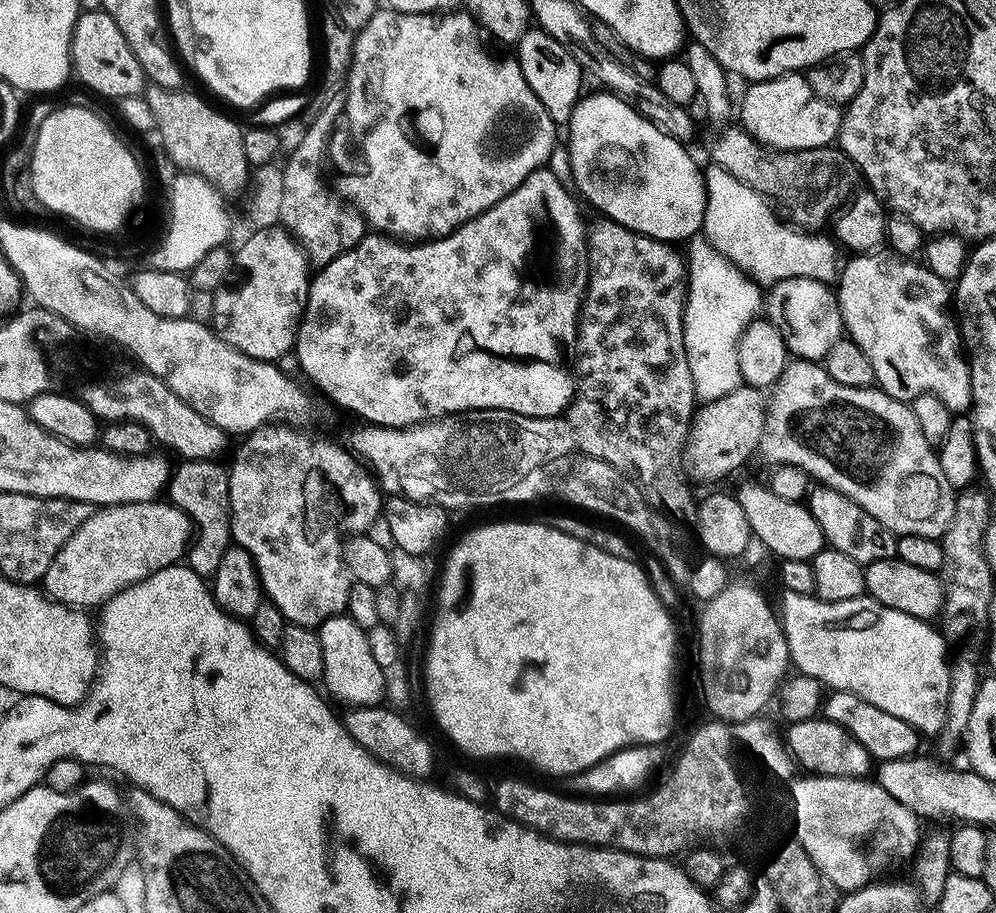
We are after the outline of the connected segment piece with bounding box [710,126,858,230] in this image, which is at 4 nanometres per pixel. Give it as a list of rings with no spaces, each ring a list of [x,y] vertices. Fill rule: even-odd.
[[[725,127],[719,133],[721,136],[713,142],[711,163],[726,170],[726,174],[734,174],[738,182],[750,186],[750,190],[757,192],[777,209],[785,208],[789,216],[787,219],[793,225],[804,230],[823,229],[820,227],[828,219],[829,223],[837,209],[849,199],[853,191],[852,175],[855,177],[858,169],[839,147],[782,152],[779,148],[766,148],[756,143],[743,127],[732,127]]]

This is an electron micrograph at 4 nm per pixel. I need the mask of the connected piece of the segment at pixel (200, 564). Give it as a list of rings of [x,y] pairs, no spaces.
[[[184,460],[180,473],[175,473],[166,496],[177,508],[181,508],[192,519],[194,542],[188,545],[186,553],[187,567],[195,570],[199,576],[211,578],[222,562],[224,549],[233,543],[232,513],[228,510],[230,486],[229,469],[216,460]]]

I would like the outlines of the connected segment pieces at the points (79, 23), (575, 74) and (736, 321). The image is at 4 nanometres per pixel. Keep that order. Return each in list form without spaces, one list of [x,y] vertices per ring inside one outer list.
[[[103,10],[99,12],[83,12],[76,17],[74,34],[72,35],[72,66],[74,76],[81,80],[92,92],[100,96],[109,96],[112,102],[118,102],[123,96],[139,96],[145,91],[146,77],[138,58],[134,58],[134,50],[130,50],[130,42],[126,42],[122,30],[118,30],[114,18]]]
[[[532,26],[529,27],[525,36],[514,45],[514,58],[520,63],[520,69],[530,86],[530,90],[538,96],[538,102],[542,102],[542,106],[546,108],[546,114],[550,114],[553,123],[557,126],[567,125],[568,119],[572,116],[574,106],[580,101],[582,95],[582,89],[580,89],[582,69],[580,63],[576,61],[575,52],[562,42],[550,38],[550,34],[546,34],[538,26]]]
[[[696,238],[687,245],[686,248],[686,299],[684,301],[684,345],[686,346],[686,358],[690,362],[690,374],[694,378],[694,390],[697,397],[701,401],[707,402],[717,400],[726,394],[730,394],[735,388],[741,387],[740,371],[738,370],[738,342],[742,338],[742,334],[746,330],[746,326],[750,326],[752,320],[757,319],[762,312],[762,288],[756,281],[747,276],[738,266],[734,266],[725,258],[718,250],[714,250],[714,246],[709,244],[703,238]]]

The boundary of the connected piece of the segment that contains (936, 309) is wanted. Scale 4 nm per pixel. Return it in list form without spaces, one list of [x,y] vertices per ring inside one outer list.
[[[877,250],[867,254],[856,254],[851,258],[853,260],[845,268],[843,265],[838,272],[840,313],[844,319],[845,333],[861,348],[866,354],[866,358],[870,358],[870,366],[874,366],[874,374],[876,375],[875,383],[883,392],[890,394],[890,398],[894,398],[895,400],[911,402],[915,396],[924,396],[929,392],[938,398],[942,398],[942,402],[946,402],[946,406],[953,414],[967,413],[972,406],[972,369],[966,359],[965,353],[962,351],[962,337],[957,321],[950,311],[949,281],[938,278],[938,274],[934,274],[923,263],[917,262],[912,258],[897,256],[891,250]]]

